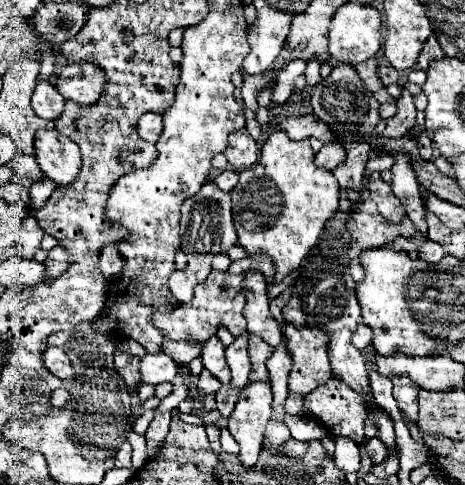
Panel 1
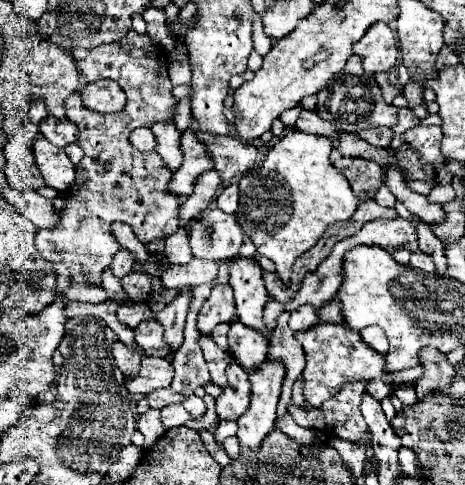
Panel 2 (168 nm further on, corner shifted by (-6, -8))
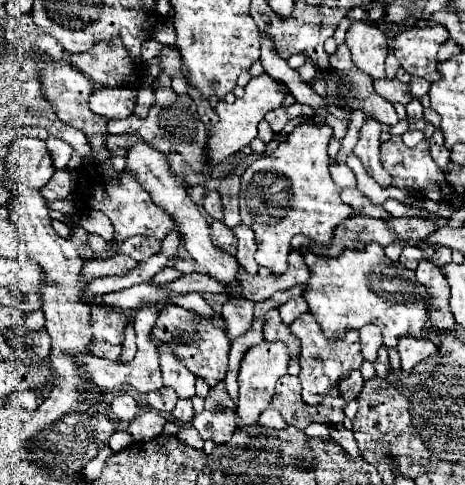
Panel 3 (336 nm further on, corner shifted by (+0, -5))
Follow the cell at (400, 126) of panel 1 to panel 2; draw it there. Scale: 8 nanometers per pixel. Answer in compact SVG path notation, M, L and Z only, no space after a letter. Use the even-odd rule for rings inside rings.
M410 80L406 86L404 86L404 98L408 100L408 108L416 108L416 106L420 106L420 104L424 104L424 98L422 98L422 90L424 90L424 86L420 84L420 82L414 82L414 80Z

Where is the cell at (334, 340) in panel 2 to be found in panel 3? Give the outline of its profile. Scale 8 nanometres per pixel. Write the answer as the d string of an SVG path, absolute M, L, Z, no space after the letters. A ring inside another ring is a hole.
M310 312L300 315L291 325L292 333L300 339L302 351L300 351L300 383L302 383L302 399L306 405L318 405L322 397L344 377L350 375L350 371L360 369L362 365L362 353L360 353L360 341L358 331L350 329L344 339L328 339L322 333L318 321Z

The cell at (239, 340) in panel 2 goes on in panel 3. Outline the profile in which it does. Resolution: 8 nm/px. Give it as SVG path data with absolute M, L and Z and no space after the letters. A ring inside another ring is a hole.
M226 299L222 305L222 319L230 339L244 335L252 325L254 303L246 299Z

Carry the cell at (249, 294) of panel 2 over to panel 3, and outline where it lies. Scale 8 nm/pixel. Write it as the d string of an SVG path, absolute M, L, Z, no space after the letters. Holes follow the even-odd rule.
M136 141L136 143L132 143L130 147L126 147L126 159L128 159L126 169L128 169L130 173L134 173L136 181L150 193L152 201L154 201L160 209L164 209L164 211L172 217L172 221L178 225L178 231L180 231L182 241L184 241L184 247L186 247L188 255L198 263L198 267L200 267L202 271L218 277L218 281L224 281L224 285L230 285L230 287L238 289L238 281L234 281L234 273L238 273L238 269L240 269L238 261L236 261L232 255L228 255L228 253L224 253L224 251L220 251L220 249L214 247L212 237L210 237L210 231L208 231L208 221L206 221L206 217L204 217L204 215L198 211L198 207L190 201L184 179L178 177L178 175L170 169L170 163L166 161L166 157L164 157L162 153L158 153L156 149L152 149L150 145L146 145L144 141Z

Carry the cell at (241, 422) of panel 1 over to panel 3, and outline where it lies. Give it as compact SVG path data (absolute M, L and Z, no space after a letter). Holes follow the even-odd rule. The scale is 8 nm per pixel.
M262 341L246 351L240 365L240 397L238 397L238 413L236 413L240 427L256 425L260 413L270 407L270 401L274 397L274 385L282 375L286 375L288 361L290 355L282 341L272 341L272 343Z

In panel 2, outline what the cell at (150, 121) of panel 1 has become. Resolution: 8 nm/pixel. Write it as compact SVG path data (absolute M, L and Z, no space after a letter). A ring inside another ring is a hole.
M138 128L138 130L134 130L132 136L130 136L130 140L132 140L132 146L138 148L140 152L150 152L150 150L154 150L158 146L156 136L152 134L150 128Z

